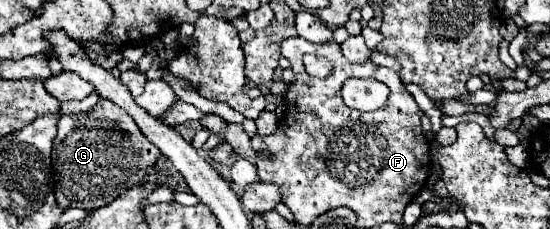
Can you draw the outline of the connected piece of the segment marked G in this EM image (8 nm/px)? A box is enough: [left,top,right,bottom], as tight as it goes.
[53,100,161,208]

